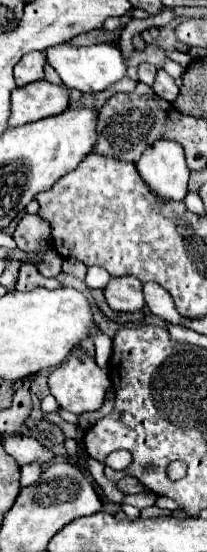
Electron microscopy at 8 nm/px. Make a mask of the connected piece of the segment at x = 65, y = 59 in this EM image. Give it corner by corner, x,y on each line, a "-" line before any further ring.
60,44
46,50
46,64
50,64
58,72
58,76
68,88
76,88
84,94
106,90
110,84
118,82
126,72
124,58
118,48
112,48
112,44
96,44
96,46
86,46
86,48

